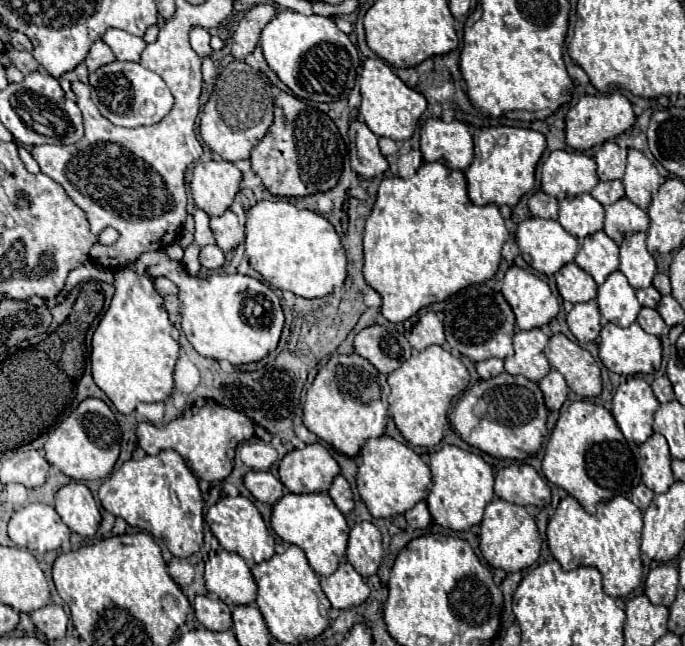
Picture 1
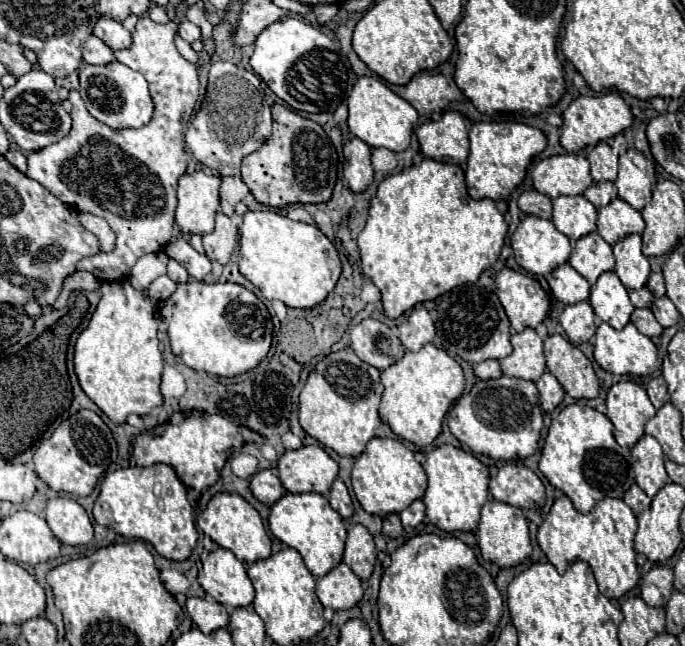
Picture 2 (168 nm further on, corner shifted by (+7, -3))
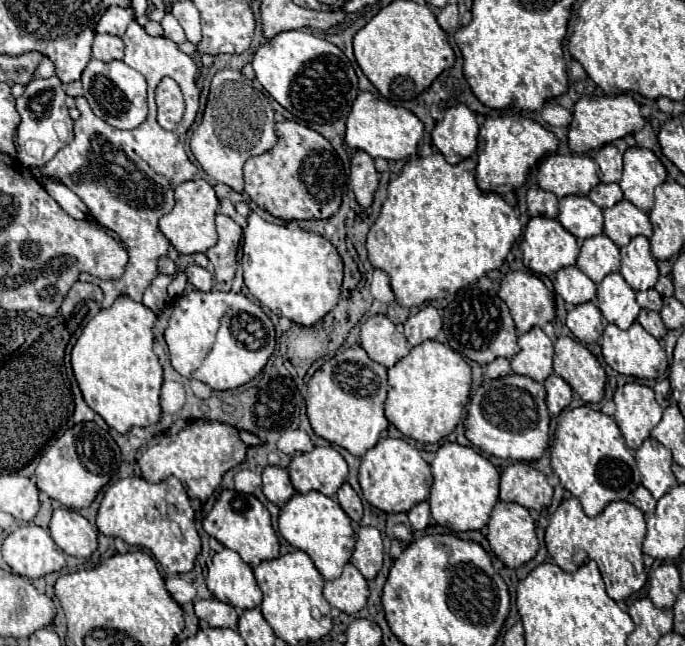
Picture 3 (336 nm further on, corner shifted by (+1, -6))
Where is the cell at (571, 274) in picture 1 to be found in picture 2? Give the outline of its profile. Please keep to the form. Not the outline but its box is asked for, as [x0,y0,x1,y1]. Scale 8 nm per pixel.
[549,264,589,304]

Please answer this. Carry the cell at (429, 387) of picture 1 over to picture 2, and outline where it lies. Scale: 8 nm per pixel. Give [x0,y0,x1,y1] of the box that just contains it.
[379,344,465,446]

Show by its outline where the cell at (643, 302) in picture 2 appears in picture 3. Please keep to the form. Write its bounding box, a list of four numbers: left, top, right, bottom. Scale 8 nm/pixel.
[637,289,661,311]

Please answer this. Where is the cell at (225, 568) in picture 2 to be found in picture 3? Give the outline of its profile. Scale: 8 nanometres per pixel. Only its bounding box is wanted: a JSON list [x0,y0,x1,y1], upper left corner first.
[207,549,263,611]

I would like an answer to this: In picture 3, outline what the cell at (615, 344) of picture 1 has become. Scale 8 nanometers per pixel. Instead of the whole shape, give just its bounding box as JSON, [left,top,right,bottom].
[599,321,667,379]

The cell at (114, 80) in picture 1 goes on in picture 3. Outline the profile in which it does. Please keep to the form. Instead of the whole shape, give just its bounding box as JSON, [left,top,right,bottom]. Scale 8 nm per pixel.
[83,59,147,129]

